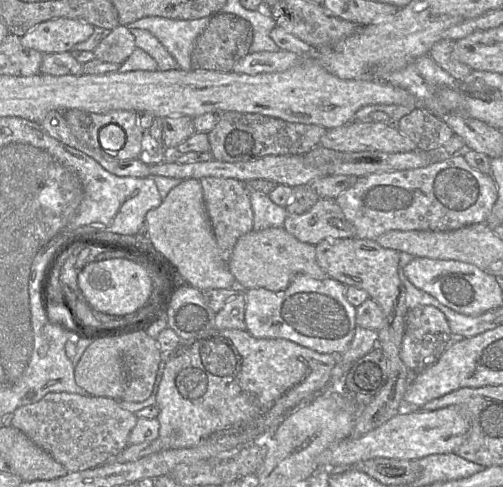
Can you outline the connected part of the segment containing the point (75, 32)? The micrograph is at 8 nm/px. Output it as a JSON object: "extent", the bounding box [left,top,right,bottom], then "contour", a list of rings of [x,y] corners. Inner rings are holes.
{"extent":[20,17,94,54],"contour":[[[66,17],[41,22],[20,38],[21,44],[42,54],[71,52],[75,44],[86,41],[94,26]]]}

